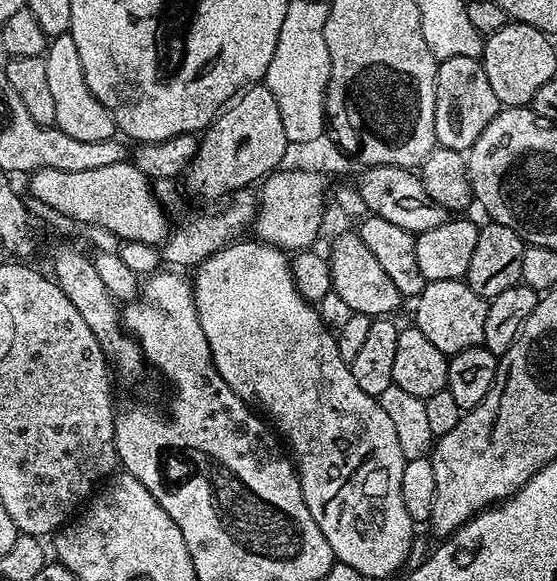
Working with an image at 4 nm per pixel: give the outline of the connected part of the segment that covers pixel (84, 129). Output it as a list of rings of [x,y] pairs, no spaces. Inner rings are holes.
[[[72,34],[55,36],[44,52],[46,65],[46,82],[50,84],[50,93],[54,100],[55,126],[62,133],[75,137],[79,141],[106,141],[117,134],[118,128],[110,109],[90,93],[86,85],[86,73],[82,73],[82,60],[78,57],[78,45],[74,45]]]

